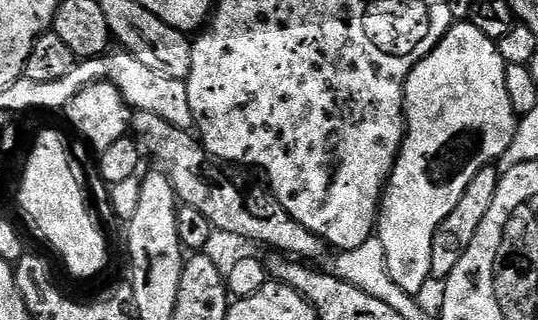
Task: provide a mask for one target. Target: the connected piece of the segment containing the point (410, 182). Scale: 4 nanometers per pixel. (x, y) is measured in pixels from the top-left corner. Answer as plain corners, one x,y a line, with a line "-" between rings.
467,20
452,25
444,33
444,38
412,67
404,79
402,118
406,129
378,207
378,237
385,249
386,268
390,276
408,294
417,295
426,280
432,277
430,248
434,244
438,224
442,224
460,197
468,191
470,183
481,173
480,169
491,158
501,157
502,138
500,142
496,105
505,90
506,63
500,55
499,45
490,36
478,32
478,28

